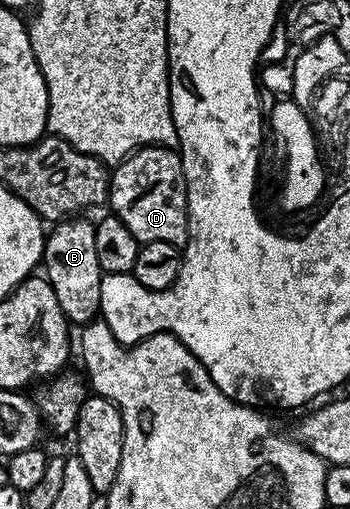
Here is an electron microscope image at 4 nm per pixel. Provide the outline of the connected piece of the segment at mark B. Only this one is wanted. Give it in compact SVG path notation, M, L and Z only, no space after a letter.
M72 217L63 220L61 223L54 224L46 232L43 241L43 262L42 270L45 277L50 281L53 293L57 293L57 305L61 305L61 313L67 318L68 324L82 325L92 323L100 314L101 305L101 285L99 280L101 272L97 265L97 244L95 241L95 223L92 220L83 219L87 217Z

